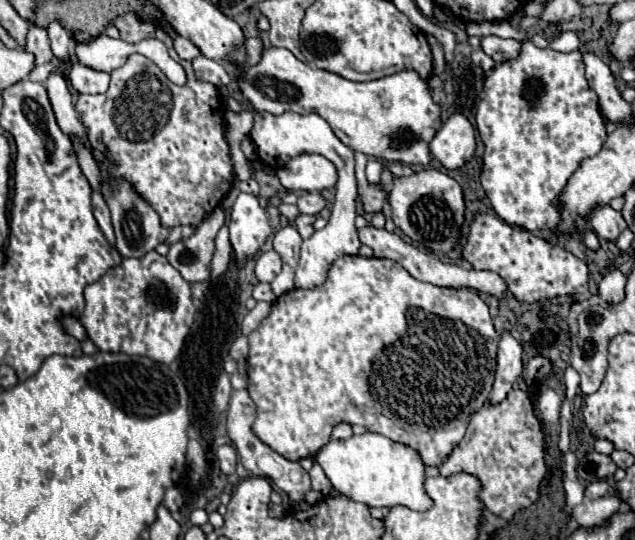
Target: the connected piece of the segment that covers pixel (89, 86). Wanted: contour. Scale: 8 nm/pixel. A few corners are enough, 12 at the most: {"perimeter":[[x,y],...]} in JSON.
{"perimeter":[[79,61],[69,81],[79,93],[105,93],[109,73],[89,69]]}

